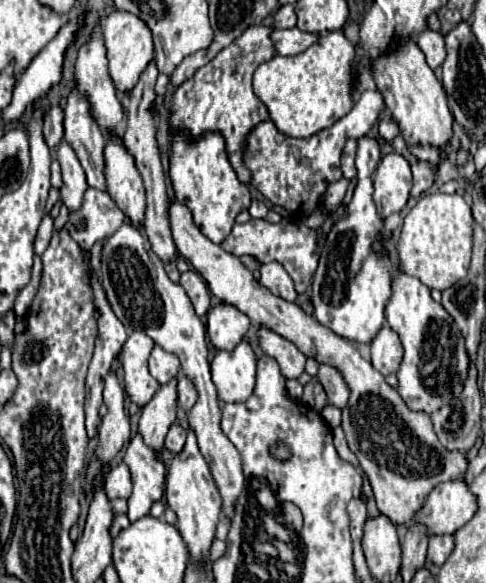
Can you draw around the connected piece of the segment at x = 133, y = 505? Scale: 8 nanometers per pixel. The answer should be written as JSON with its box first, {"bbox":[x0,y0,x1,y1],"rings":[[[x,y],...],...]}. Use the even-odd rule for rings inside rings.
{"bbox":[124,434,166,522],"rings":[[[136,434],[124,454],[124,462],[130,468],[134,492],[128,498],[128,518],[136,522],[150,514],[150,506],[164,496],[164,478],[166,468],[156,460],[154,450],[148,448],[140,434]]]}

